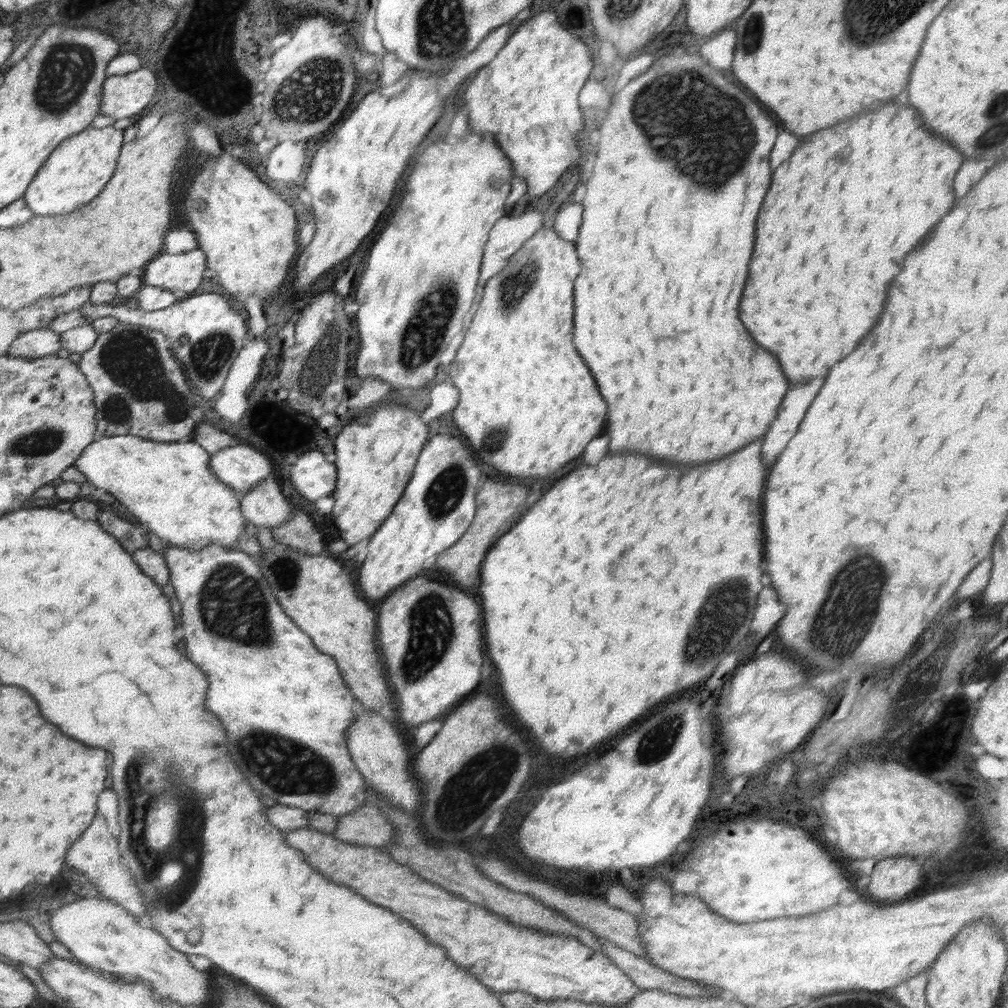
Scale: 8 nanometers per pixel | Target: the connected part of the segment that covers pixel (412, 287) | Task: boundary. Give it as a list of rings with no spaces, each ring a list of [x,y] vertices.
[[[469,132],[463,139],[458,139],[454,143],[446,143],[445,139],[436,139],[428,148],[418,156],[411,174],[406,180],[404,186],[404,196],[398,204],[398,208],[394,210],[394,216],[390,218],[390,224],[382,230],[378,242],[372,246],[370,256],[368,256],[368,266],[366,266],[366,274],[362,276],[360,285],[356,288],[355,303],[358,304],[357,313],[353,316],[355,324],[355,334],[359,336],[360,350],[356,359],[354,368],[356,375],[360,378],[374,376],[386,383],[390,383],[392,388],[419,388],[427,386],[430,380],[436,376],[436,372],[440,366],[440,356],[446,350],[448,342],[462,330],[464,324],[464,316],[470,310],[470,306],[474,304],[476,298],[476,280],[478,280],[478,266],[482,260],[482,248],[488,240],[488,232],[490,228],[504,216],[504,208],[506,208],[506,196],[510,192],[510,182],[514,177],[512,161],[506,157],[506,153],[496,145],[496,137],[492,133],[474,133]]]

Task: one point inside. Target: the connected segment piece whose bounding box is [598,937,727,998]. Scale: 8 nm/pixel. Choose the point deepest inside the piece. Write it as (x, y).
(644, 975)

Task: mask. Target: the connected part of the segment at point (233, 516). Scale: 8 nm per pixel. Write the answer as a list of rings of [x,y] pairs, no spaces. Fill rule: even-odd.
[[[102,436],[87,447],[74,466],[99,493],[109,492],[158,538],[195,552],[210,544],[233,550],[246,528],[240,500],[210,469],[210,453],[192,440],[155,442],[144,438]]]

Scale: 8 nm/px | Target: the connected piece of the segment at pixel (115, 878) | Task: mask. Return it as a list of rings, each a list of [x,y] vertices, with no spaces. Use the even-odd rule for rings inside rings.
[[[94,818],[94,826],[89,826],[78,840],[71,846],[66,856],[67,865],[88,875],[90,881],[96,886],[101,897],[114,901],[124,907],[133,917],[143,917],[145,912],[141,895],[130,876],[130,870],[122,864],[122,856],[118,850],[117,838],[108,832],[106,820]]]

